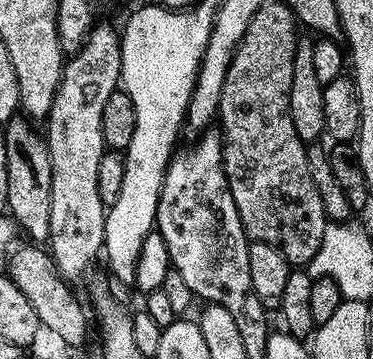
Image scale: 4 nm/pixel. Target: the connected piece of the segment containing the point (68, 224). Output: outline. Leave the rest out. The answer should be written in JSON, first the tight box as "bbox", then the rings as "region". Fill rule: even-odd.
{"bbox":[44,23,122,283],"region":[[[102,23],[95,24],[94,30],[88,35],[88,39],[84,43],[82,50],[69,58],[62,66],[62,78],[60,79],[60,87],[54,96],[54,102],[50,108],[50,116],[45,122],[44,136],[46,139],[46,146],[50,152],[52,159],[52,219],[48,226],[48,234],[50,233],[50,245],[48,244],[48,252],[54,258],[56,267],[60,271],[60,275],[65,281],[77,283],[86,272],[94,265],[94,260],[99,260],[100,254],[104,249],[104,242],[106,239],[106,215],[104,206],[100,199],[100,191],[96,187],[96,171],[100,171],[100,159],[104,152],[104,142],[102,139],[102,116],[104,115],[104,103],[108,103],[108,95],[112,95],[120,85],[120,78],[122,75],[122,42],[120,40],[119,30],[113,29],[110,25],[102,25]]]}

